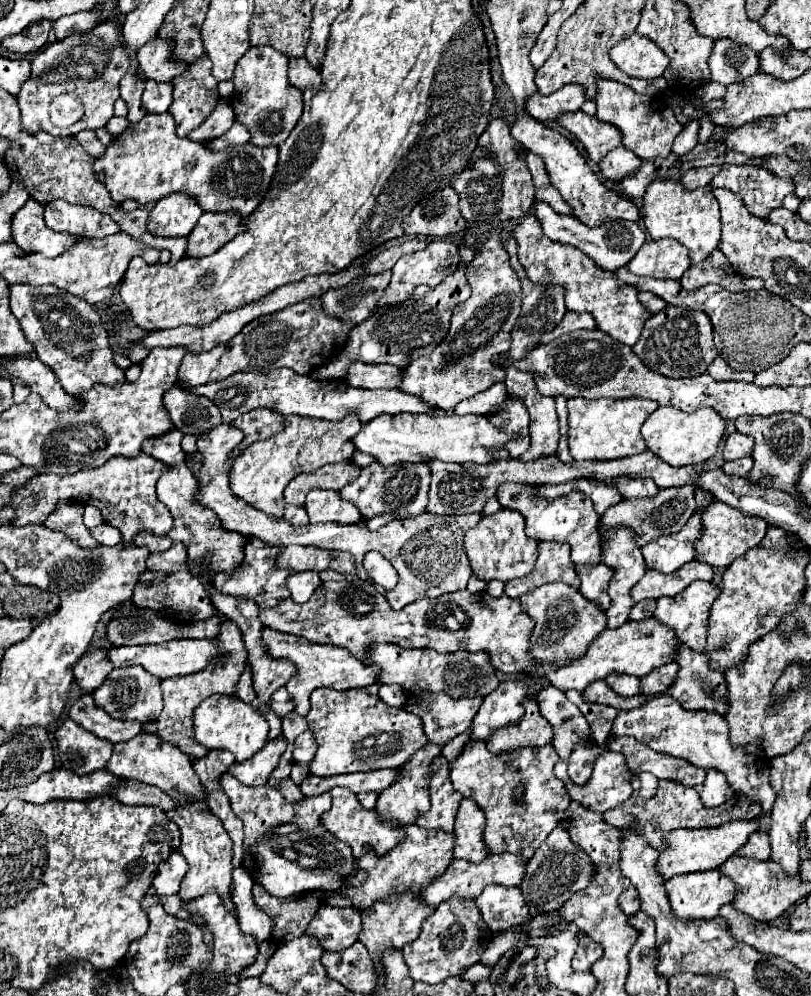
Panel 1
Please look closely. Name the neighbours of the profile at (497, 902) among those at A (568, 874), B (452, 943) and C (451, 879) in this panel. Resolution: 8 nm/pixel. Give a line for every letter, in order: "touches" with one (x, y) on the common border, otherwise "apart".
A: touches (525, 901)
B: touches (482, 918)
C: touches (495, 884)

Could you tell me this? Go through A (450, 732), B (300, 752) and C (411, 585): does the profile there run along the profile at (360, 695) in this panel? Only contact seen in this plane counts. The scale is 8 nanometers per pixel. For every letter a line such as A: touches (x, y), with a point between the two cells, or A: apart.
A: touches (418, 719)
B: touches (316, 744)
C: apart

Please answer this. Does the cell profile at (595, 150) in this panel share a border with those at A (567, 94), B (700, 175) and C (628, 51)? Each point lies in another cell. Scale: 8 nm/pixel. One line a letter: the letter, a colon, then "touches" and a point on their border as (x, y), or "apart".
A: touches (567, 112)
B: apart
C: apart

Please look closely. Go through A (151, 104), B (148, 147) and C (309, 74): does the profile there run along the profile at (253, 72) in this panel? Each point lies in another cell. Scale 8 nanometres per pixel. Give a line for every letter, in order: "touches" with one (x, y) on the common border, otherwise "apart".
A: apart
B: touches (260, 146)
C: touches (289, 81)

